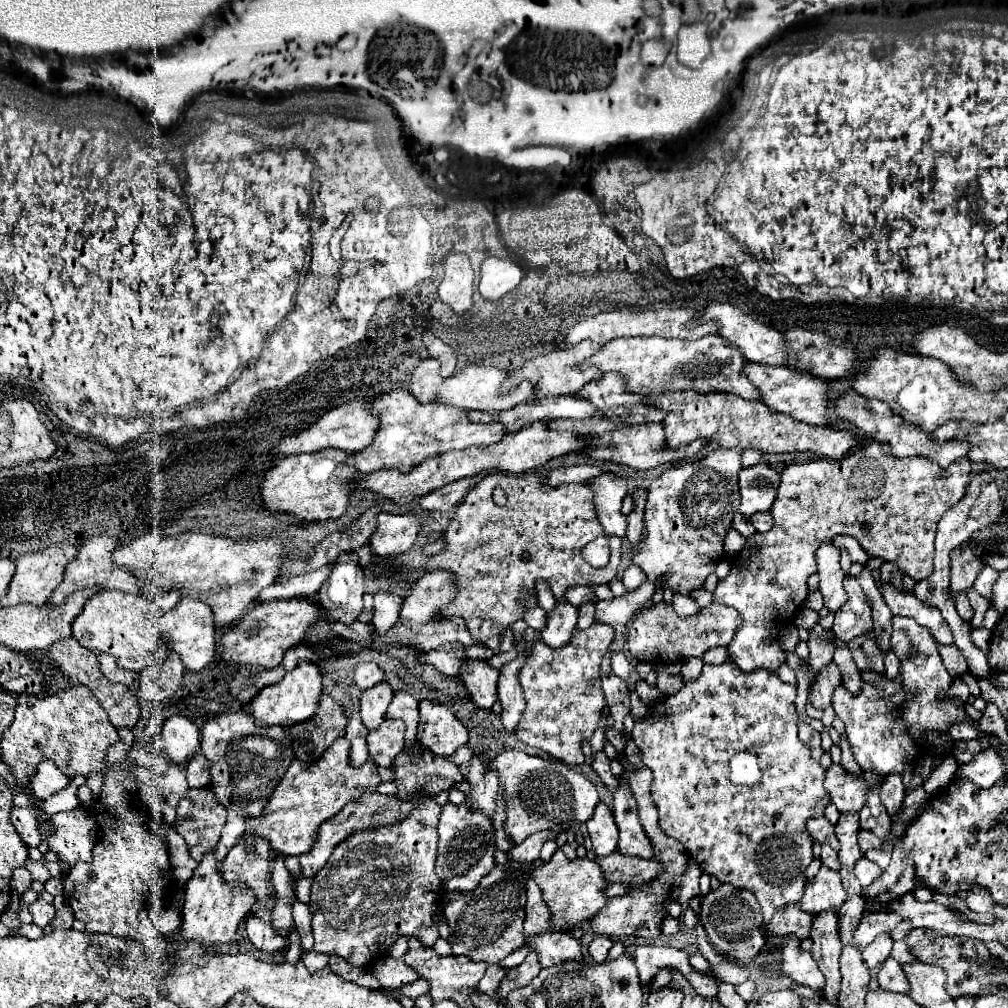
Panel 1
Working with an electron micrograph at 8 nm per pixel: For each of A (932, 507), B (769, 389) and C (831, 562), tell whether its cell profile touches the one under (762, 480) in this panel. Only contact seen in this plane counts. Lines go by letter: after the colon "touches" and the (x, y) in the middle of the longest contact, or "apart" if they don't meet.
A: touches (774, 499)
B: apart
C: apart

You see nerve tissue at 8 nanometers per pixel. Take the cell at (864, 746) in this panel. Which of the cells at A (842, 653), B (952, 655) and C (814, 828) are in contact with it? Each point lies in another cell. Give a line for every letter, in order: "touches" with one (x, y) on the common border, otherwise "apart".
A: touches (851, 691)
B: touches (943, 663)
C: apart

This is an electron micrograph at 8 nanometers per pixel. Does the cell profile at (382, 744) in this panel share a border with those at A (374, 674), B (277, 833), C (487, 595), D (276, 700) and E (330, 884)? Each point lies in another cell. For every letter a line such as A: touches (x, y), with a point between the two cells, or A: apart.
A: apart
B: touches (374, 762)
C: apart
D: apart
E: apart

